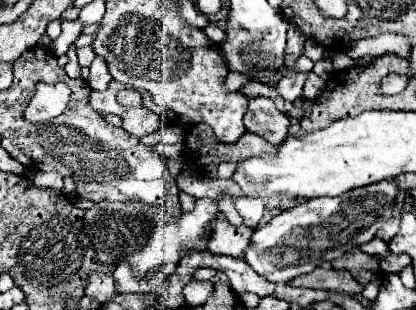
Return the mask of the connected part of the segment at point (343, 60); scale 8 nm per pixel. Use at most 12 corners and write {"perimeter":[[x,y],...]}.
{"perimeter":[[345,53],[331,57],[336,70],[343,71],[355,65]]}

